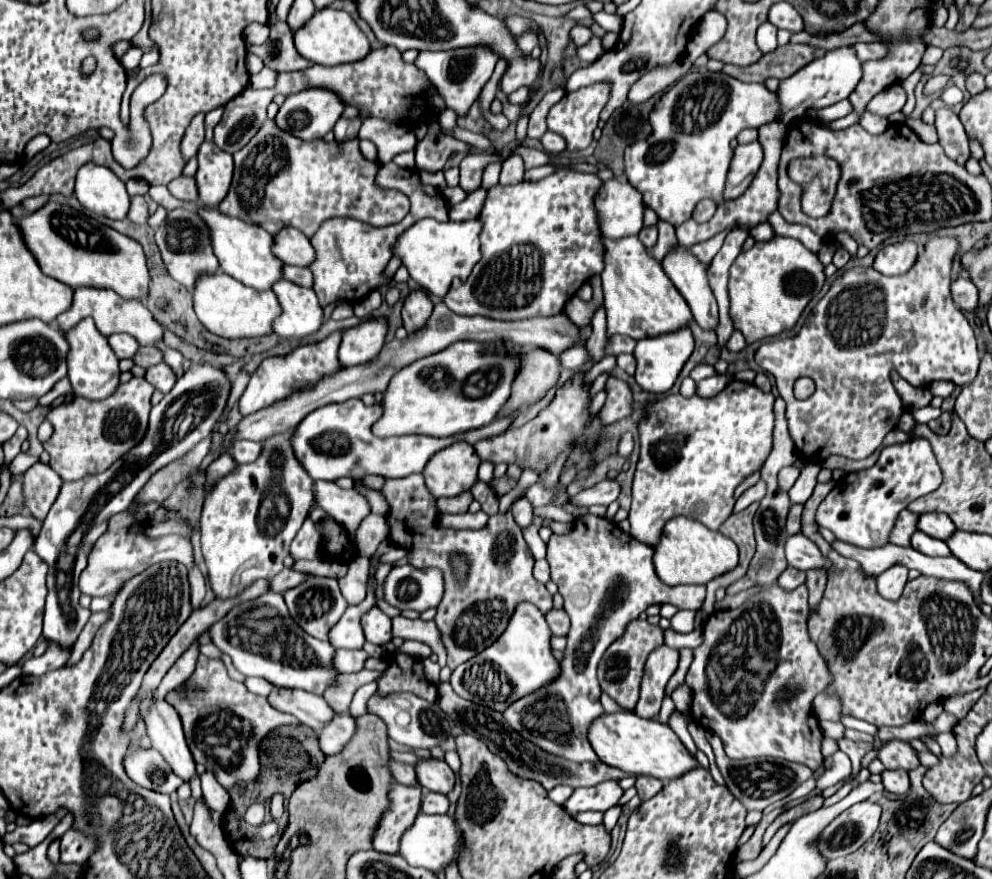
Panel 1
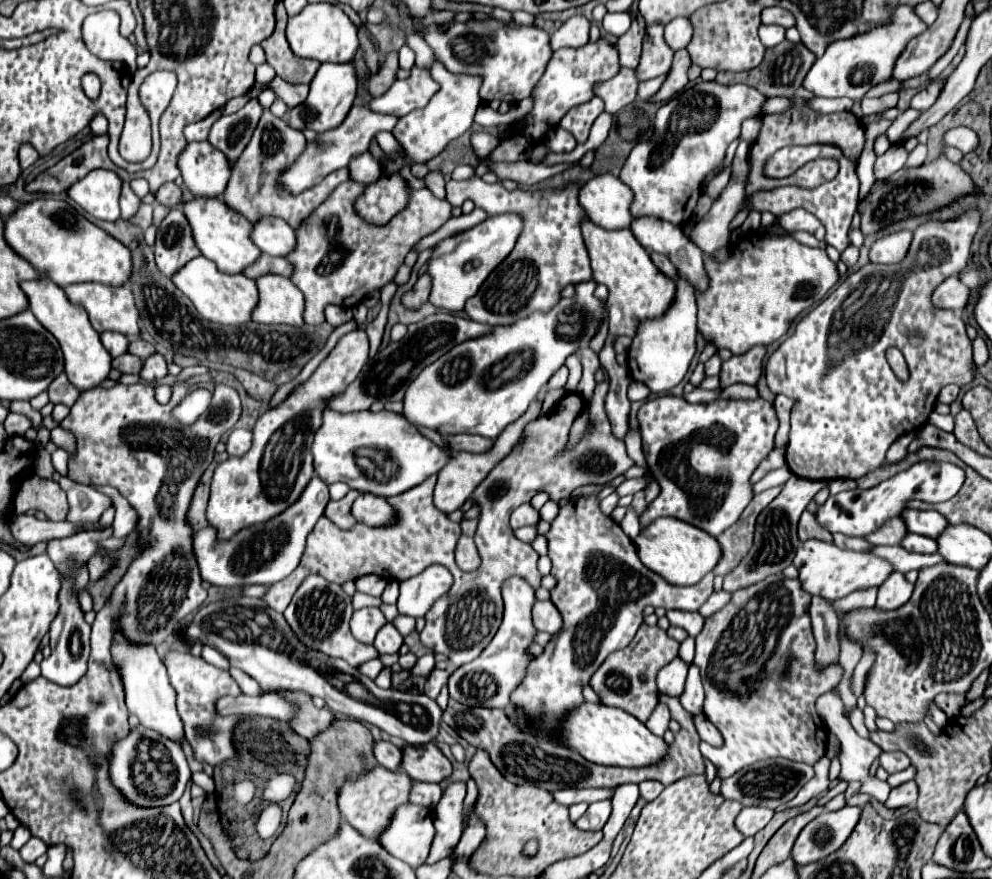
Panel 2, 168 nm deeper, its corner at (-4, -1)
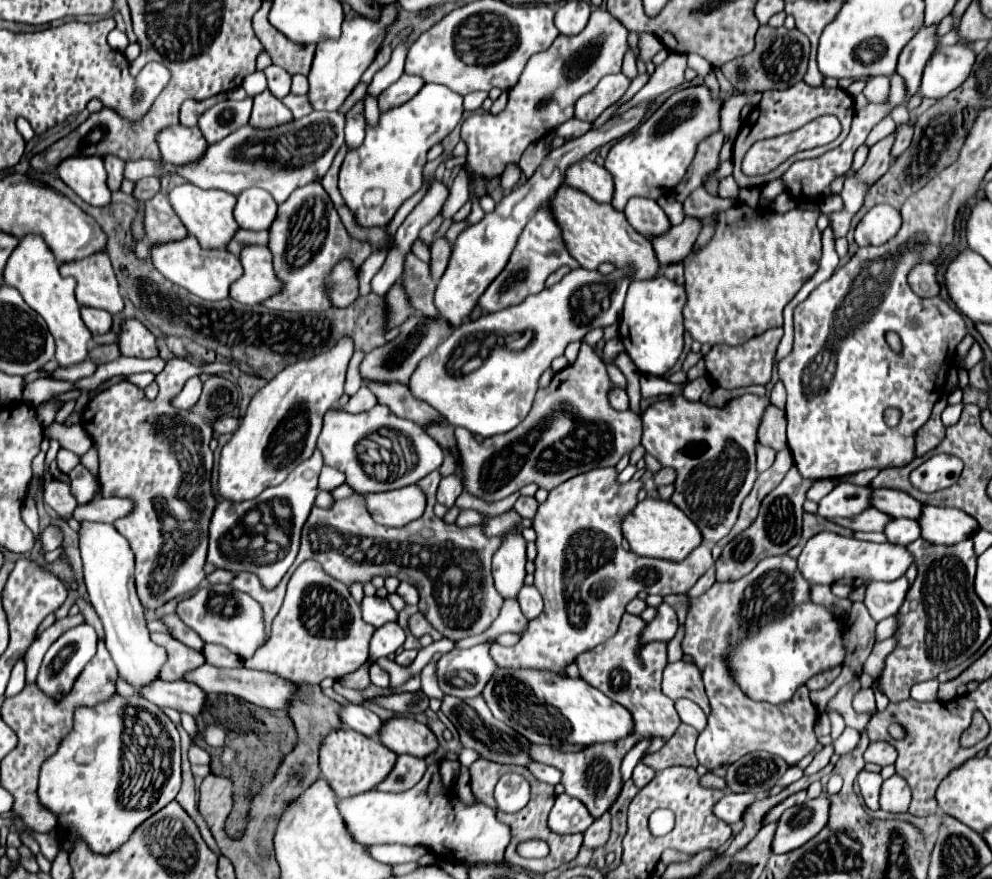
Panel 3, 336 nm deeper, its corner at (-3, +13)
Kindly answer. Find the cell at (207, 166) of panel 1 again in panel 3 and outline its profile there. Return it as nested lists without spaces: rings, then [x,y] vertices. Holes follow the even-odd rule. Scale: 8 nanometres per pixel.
[[[174,125],[160,133],[160,151],[162,159],[172,165],[188,165],[200,161],[208,149],[208,141],[204,139],[198,127],[184,127]]]

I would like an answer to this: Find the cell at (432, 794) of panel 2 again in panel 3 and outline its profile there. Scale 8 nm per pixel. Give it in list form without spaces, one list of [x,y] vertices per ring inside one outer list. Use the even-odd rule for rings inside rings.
[[[398,755],[396,761],[396,769],[392,769],[390,777],[386,777],[376,789],[380,791],[404,791],[410,789],[412,785],[416,785],[426,773],[426,761],[424,759],[416,759],[412,755]]]

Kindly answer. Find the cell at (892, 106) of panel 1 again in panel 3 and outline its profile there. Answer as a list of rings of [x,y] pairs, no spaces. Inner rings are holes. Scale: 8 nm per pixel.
[[[962,45],[938,47],[924,69],[920,93],[932,99],[946,97],[968,77],[974,65],[974,57],[976,53]]]

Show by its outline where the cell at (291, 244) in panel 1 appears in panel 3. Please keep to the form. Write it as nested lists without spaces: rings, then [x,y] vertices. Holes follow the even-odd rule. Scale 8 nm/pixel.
[[[248,189],[238,195],[234,209],[236,223],[248,231],[268,231],[276,219],[278,205],[264,189]]]

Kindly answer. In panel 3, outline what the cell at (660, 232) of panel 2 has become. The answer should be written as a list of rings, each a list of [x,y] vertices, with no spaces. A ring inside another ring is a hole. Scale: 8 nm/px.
[[[632,197],[632,201],[628,201],[624,215],[628,219],[628,223],[642,235],[646,237],[658,237],[664,235],[670,229],[670,219],[664,213],[664,209],[652,201],[652,199],[640,199],[640,197]]]

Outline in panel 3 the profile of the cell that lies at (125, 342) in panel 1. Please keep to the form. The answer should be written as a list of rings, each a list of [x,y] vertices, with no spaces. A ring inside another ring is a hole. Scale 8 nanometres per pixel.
[[[82,307],[82,319],[86,323],[86,327],[94,333],[94,335],[104,335],[112,329],[112,315],[104,313],[102,309],[88,309]]]

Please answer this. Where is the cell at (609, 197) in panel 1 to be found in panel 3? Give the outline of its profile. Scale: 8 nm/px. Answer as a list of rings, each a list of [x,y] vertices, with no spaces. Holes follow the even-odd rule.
[[[582,159],[566,171],[566,185],[590,195],[598,203],[610,203],[614,193],[614,177],[606,167]]]

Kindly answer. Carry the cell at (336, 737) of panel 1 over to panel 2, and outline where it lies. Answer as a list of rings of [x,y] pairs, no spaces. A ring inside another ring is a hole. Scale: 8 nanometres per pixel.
[[[261,689],[261,693],[277,693],[279,697],[283,697],[285,701],[289,701],[291,705],[297,707],[297,713],[289,721],[289,725],[293,727],[293,731],[297,731],[297,735],[301,735],[305,739],[313,739],[319,731],[329,727],[335,719],[335,715],[329,709],[317,709],[311,701],[311,695],[305,695],[301,691],[293,693],[293,691],[265,691],[265,689]]]

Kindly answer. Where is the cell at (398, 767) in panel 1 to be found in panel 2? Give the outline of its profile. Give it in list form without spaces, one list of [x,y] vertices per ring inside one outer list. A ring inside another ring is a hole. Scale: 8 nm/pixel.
[[[375,741],[373,755],[377,763],[387,767],[389,771],[397,771],[401,767],[401,751],[391,741]]]

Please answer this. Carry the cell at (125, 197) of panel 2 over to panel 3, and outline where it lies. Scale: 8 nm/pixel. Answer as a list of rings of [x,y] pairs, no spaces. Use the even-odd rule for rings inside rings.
[[[104,157],[104,165],[106,165],[106,171],[108,171],[108,187],[112,191],[120,191],[126,163],[118,157]]]

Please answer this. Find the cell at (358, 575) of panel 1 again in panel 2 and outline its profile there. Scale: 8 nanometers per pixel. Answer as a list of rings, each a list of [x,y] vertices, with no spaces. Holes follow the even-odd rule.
[[[357,591],[355,597],[353,597],[353,607],[355,607],[355,609],[361,609],[361,607],[367,607],[367,605],[369,605],[369,607],[371,607],[371,605],[373,605],[373,607],[375,607],[375,605],[379,607],[379,605],[381,605],[381,599],[375,599],[375,597],[371,597],[371,595],[365,595],[365,593],[359,593],[359,591]]]

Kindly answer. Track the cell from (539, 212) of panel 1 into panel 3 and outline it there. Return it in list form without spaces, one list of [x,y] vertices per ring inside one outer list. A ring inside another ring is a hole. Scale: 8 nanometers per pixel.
[[[542,205],[532,219],[528,221],[528,225],[524,227],[522,235],[518,237],[518,243],[510,255],[510,261],[506,263],[506,267],[502,269],[502,273],[488,285],[488,289],[482,293],[482,297],[478,299],[478,305],[492,313],[492,311],[500,311],[508,305],[516,305],[520,301],[524,301],[528,295],[540,293],[544,289],[544,281],[550,273],[554,273],[558,267],[568,265],[570,269],[580,267],[578,261],[574,261],[574,257],[570,255],[564,239],[562,239],[562,229],[556,221],[556,217],[552,215],[552,209],[548,205]]]

